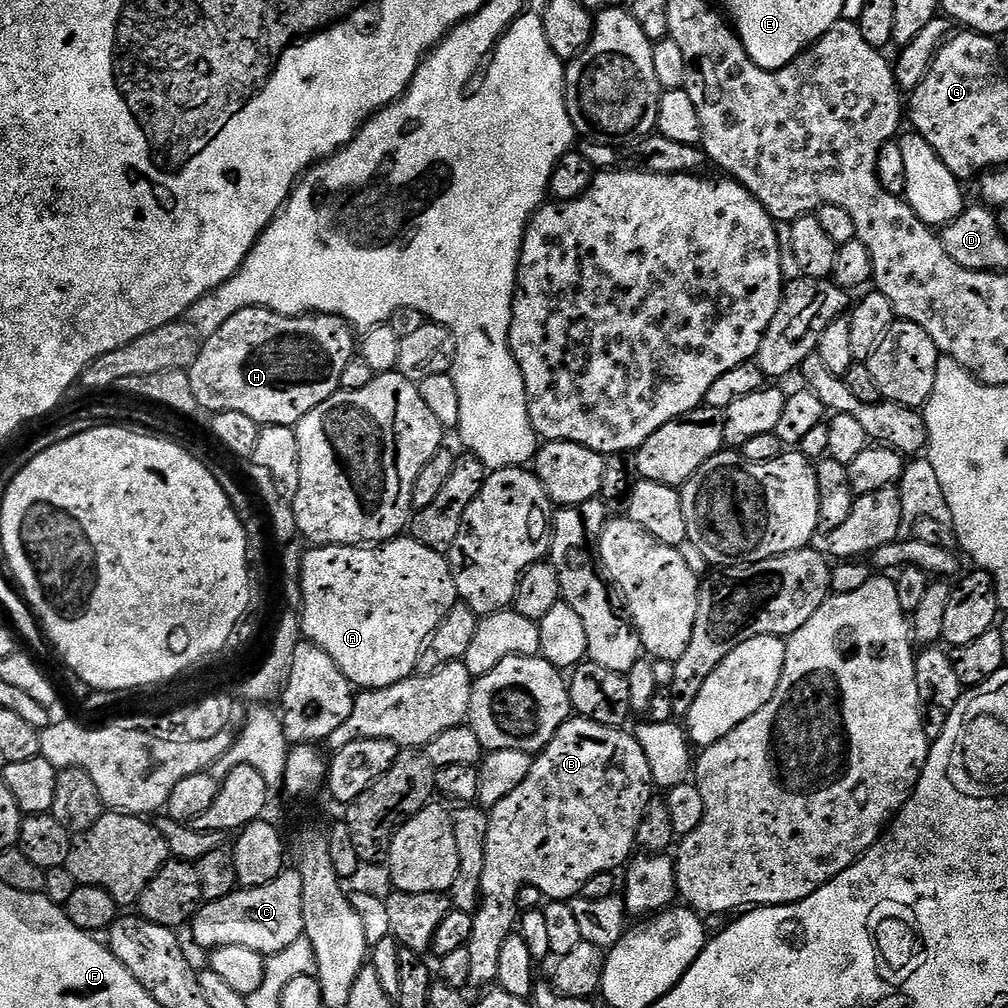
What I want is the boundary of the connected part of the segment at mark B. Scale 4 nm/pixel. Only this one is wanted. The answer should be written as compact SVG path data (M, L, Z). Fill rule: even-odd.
M573 715L565 722L565 724L563 724L563 726L561 726L561 728L558 730L558 734L555 736L554 739L551 740L549 744L545 746L544 751L539 753L539 755L537 755L535 759L533 759L530 774L526 774L526 778L523 780L523 782L521 782L518 786L514 786L514 790L510 790L510 794L506 794L506 798L502 798L502 802L498 802L498 806L494 806L488 812L488 833L486 834L486 866L484 867L484 869L482 870L482 874L480 875L480 893L482 897L480 898L478 907L473 915L472 921L474 922L474 930L470 934L470 938L468 939L468 943L466 945L467 948L470 950L470 981L473 985L488 984L484 986L492 986L496 984L496 975L498 974L498 961L502 954L502 942L506 942L506 938L513 935L514 929L517 927L518 924L518 901L520 898L521 890L531 886L540 889L540 891L545 894L556 892L552 894L558 894L559 899L568 902L571 901L577 894L583 893L586 882L590 882L590 878L594 878L594 874L602 874L603 872L609 870L620 870L629 863L630 857L633 855L632 847L635 849L638 844L636 835L638 834L638 830L640 829L640 823L642 822L642 818L644 817L644 812L648 808L648 803L650 803L652 799L654 799L654 785L652 782L652 775L650 774L650 762L646 762L646 754L642 750L642 746L636 741L635 735L633 735L631 731L624 731L628 730L625 730L623 727L611 728L610 726L599 724L598 722L594 722L593 720L586 720L582 716Z

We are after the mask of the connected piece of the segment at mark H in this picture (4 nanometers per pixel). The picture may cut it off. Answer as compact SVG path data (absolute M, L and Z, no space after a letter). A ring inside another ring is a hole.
M269 308L238 310L238 314L226 318L226 322L222 322L222 326L218 326L215 334L207 337L201 343L198 358L192 363L191 368L187 369L190 386L194 389L194 398L198 398L201 409L205 413L208 411L208 414L238 410L240 414L246 414L248 418L254 418L254 422L261 426L278 424L287 428L293 427L299 420L306 418L306 414L310 414L310 410L314 410L314 406L326 402L334 393L341 391L342 373L345 372L346 366L358 352L357 337L354 338L352 335L354 335L354 329L347 320L343 320L341 316L331 316L325 312L309 312L302 316L287 316L286 314L278 314Z

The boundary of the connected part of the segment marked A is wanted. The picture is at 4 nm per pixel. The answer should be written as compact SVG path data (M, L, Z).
M397 538L395 540L385 540L384 543L375 546L357 546L355 544L321 544L312 546L305 551L302 562L302 582L300 583L299 603L304 603L302 607L302 632L311 643L319 645L346 674L346 678L357 689L367 690L370 688L385 688L394 686L394 682L402 682L407 676L413 675L417 671L420 657L424 654L424 644L434 634L436 627L446 618L446 614L458 602L456 587L454 586L454 574L448 565L448 557L445 553L430 550L430 546L422 546L422 542L411 538Z

